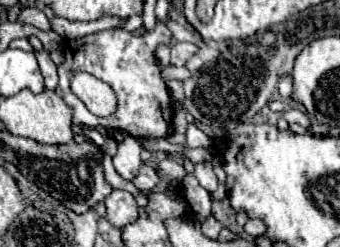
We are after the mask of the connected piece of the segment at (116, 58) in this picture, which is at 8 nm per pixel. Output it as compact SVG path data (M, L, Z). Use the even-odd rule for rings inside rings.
M158 22L156 28L146 34L132 34L122 28L116 28L116 30L90 34L78 40L66 40L62 44L64 62L58 66L60 82L58 82L56 94L64 98L64 102L72 108L74 126L86 126L86 128L102 126L102 128L112 128L112 130L124 130L136 138L144 138L144 136L166 138L172 126L174 108L172 108L172 96L160 76L160 68L156 62L156 48L160 44L170 44L170 38L172 34L168 26ZM76 70L88 72L96 76L98 80L106 82L108 86L112 86L118 100L118 108L112 116L98 118L90 114L88 108L76 96L72 96L72 92L68 90L68 82ZM164 106L166 106L166 114L164 114Z

